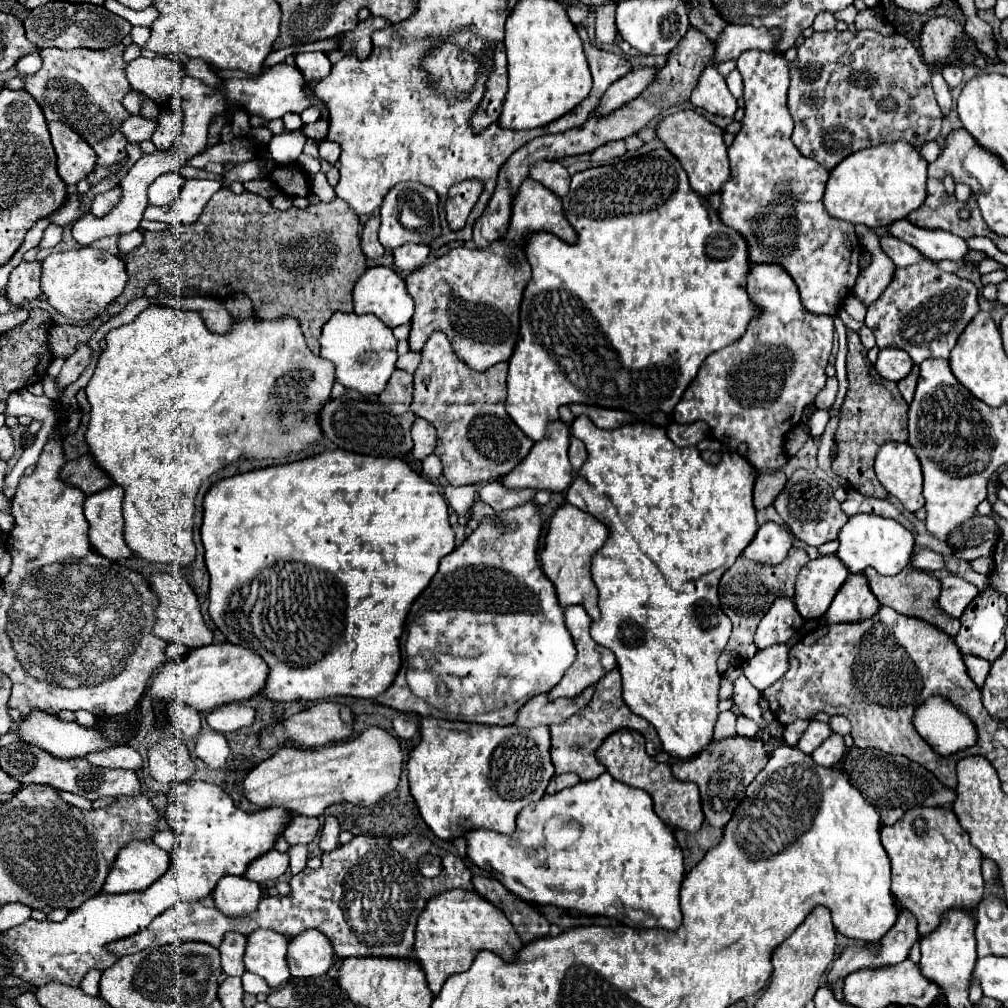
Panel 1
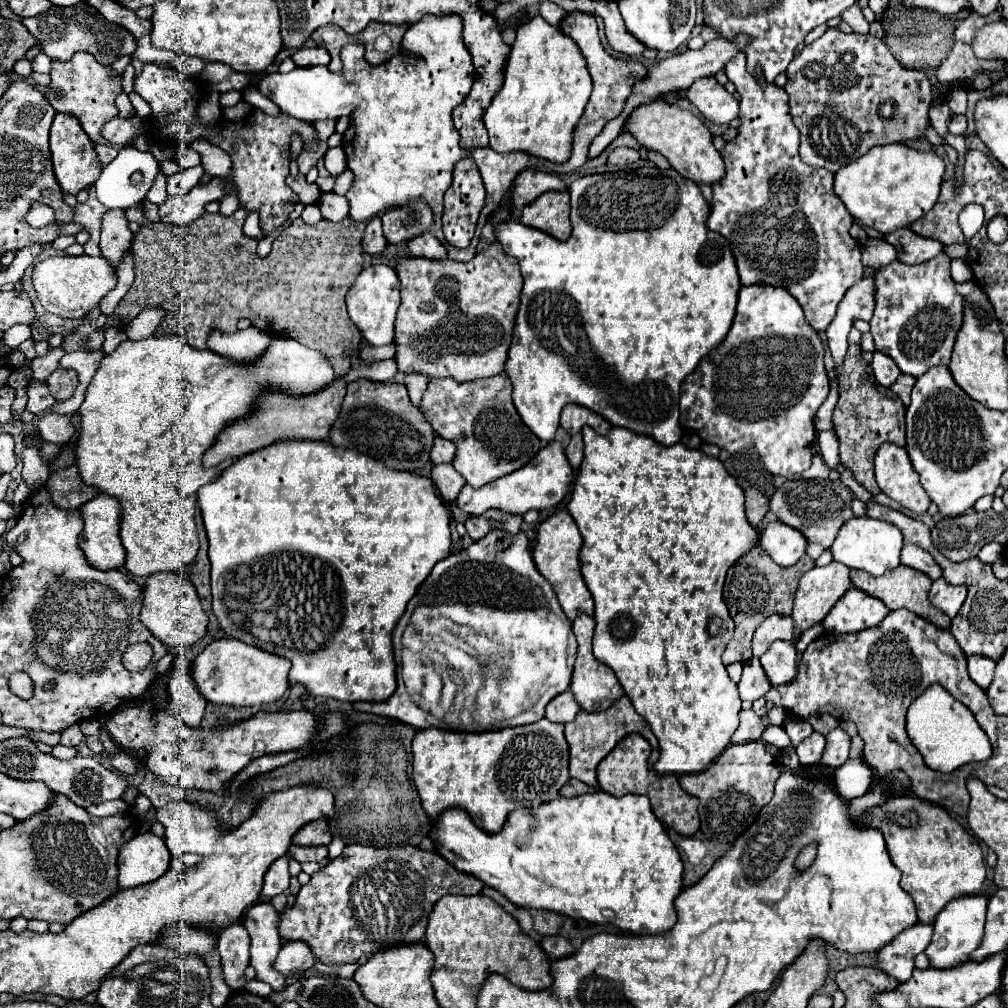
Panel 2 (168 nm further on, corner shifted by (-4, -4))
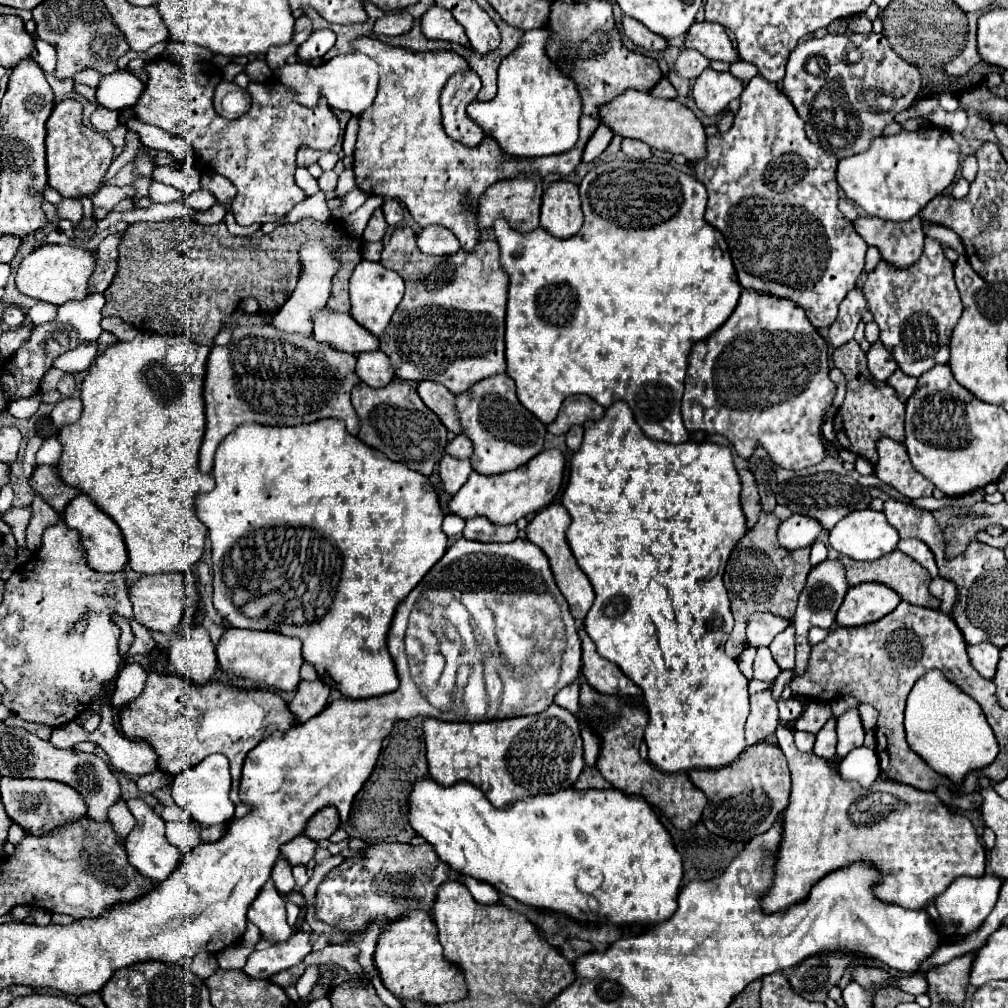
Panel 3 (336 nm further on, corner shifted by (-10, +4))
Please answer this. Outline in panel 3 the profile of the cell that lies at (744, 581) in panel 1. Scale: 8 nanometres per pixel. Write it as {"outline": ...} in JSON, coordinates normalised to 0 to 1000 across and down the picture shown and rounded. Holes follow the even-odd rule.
{"outline":[[[754,510],[750,522],[742,526],[738,536],[730,540],[724,550],[718,581],[722,585],[728,609],[728,625],[720,637],[720,649],[724,653],[732,653],[740,643],[740,617],[748,607],[766,607],[780,615],[786,615],[792,591],[800,579],[800,571],[806,563],[804,560],[804,544],[800,546],[778,546],[770,536],[770,524],[774,516],[768,510]]]}

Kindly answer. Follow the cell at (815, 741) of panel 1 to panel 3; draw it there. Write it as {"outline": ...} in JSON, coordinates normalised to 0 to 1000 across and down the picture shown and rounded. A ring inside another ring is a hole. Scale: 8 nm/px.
{"outline":[[[788,726],[788,734],[790,734],[790,740],[794,746],[806,746],[808,742],[808,736],[810,736],[810,728],[804,728],[804,726]]]}

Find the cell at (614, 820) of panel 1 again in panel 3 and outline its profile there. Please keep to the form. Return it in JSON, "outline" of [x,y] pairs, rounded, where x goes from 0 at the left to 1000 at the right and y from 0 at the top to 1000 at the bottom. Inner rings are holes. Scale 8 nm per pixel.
{"outline":[[[419,772],[407,786],[405,812],[413,827],[431,839],[438,855],[456,867],[488,877],[518,897],[558,905],[569,913],[599,913],[611,919],[653,917],[663,913],[673,901],[671,893],[677,877],[677,849],[651,804],[643,794],[637,794],[637,790],[621,790],[611,782],[563,782],[552,788],[514,794],[502,802],[490,802],[482,790],[464,776],[440,782],[427,772]],[[575,863],[599,869],[597,879],[589,887],[577,887],[571,879]],[[583,889],[593,891],[595,903],[583,899]]]}

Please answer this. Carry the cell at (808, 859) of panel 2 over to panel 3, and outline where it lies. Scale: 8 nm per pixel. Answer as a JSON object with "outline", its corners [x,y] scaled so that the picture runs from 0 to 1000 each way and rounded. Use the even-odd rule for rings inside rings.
{"outline":[[[774,718],[770,722],[770,732],[772,732],[772,740],[776,742],[778,750],[782,752],[782,760],[784,760],[784,766],[786,766],[786,788],[784,788],[784,798],[780,800],[778,804],[778,831],[776,831],[776,837],[774,837],[774,855],[772,855],[772,861],[770,861],[770,875],[766,879],[766,883],[762,885],[762,889],[758,889],[756,897],[758,897],[758,905],[772,905],[776,901],[782,901],[784,897],[790,897],[790,893],[798,893],[798,889],[802,889],[804,881],[810,877],[810,873],[813,873],[817,869],[817,865],[825,865],[827,861],[835,861],[835,859],[841,859],[845,855],[861,855],[861,857],[867,857],[869,861],[873,861],[875,865],[875,877],[869,881],[869,889],[877,895],[883,895],[883,897],[891,897],[895,901],[901,901],[901,903],[913,903],[921,897],[921,893],[933,889],[946,871],[950,869],[974,869],[976,867],[976,861],[978,861],[978,845],[968,829],[968,823],[964,819],[964,815],[952,808],[944,808],[933,794],[927,786],[915,786],[911,782],[905,782],[905,780],[897,780],[897,778],[891,778],[891,776],[885,776],[885,774],[871,774],[863,784],[855,784],[849,776],[837,776],[831,768],[831,764],[827,764],[819,754],[812,752],[810,748],[798,748],[790,742],[788,738],[788,728],[782,720]],[[851,794],[851,804],[843,804],[845,798],[849,798]]]}

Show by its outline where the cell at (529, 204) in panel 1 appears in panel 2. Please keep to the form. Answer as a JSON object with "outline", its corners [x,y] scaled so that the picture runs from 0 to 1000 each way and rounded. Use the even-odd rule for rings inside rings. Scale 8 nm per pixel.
{"outline":[[[542,190],[518,208],[518,222],[562,240],[567,230],[563,190]]]}

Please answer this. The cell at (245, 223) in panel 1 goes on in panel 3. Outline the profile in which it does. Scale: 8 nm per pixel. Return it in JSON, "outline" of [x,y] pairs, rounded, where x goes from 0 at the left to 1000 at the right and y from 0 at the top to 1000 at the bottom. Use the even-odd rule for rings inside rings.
{"outline":[[[179,216],[163,220],[129,222],[123,230],[123,238],[117,244],[119,248],[117,272],[111,278],[109,286],[103,290],[105,302],[101,310],[103,313],[121,315],[139,329],[151,329],[163,333],[183,331],[198,343],[212,343],[212,335],[218,329],[218,319],[226,317],[242,296],[252,296],[256,300],[256,308],[262,312],[272,312],[282,304],[286,294],[290,294],[300,270],[298,242],[306,238],[317,238],[325,242],[325,246],[333,248],[337,266],[333,274],[329,274],[329,294],[325,298],[325,308],[345,312],[347,310],[345,278],[353,262],[359,258],[359,238],[345,236],[337,220],[315,220],[312,216],[300,216],[294,222],[278,222],[270,232],[262,232],[260,228],[256,228],[244,236],[230,234],[222,218],[212,224],[202,224],[196,220],[185,222]]]}

